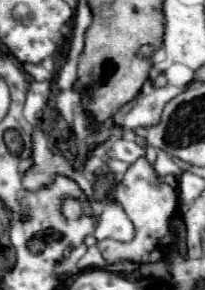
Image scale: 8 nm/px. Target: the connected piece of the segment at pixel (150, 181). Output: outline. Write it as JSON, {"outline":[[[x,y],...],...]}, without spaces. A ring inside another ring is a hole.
{"outline":[[[141,158],[135,164],[131,164],[127,174],[119,182],[119,186],[115,188],[113,196],[121,204],[121,208],[125,210],[129,220],[133,222],[135,238],[131,242],[117,242],[117,240],[111,240],[111,238],[97,242],[103,258],[109,264],[115,264],[119,260],[151,262],[153,260],[153,254],[151,254],[153,250],[163,252],[166,255],[174,241],[174,234],[171,234],[171,228],[169,228],[169,220],[177,210],[177,190],[171,188],[171,186],[165,186],[157,178],[153,166],[145,158]]]}

